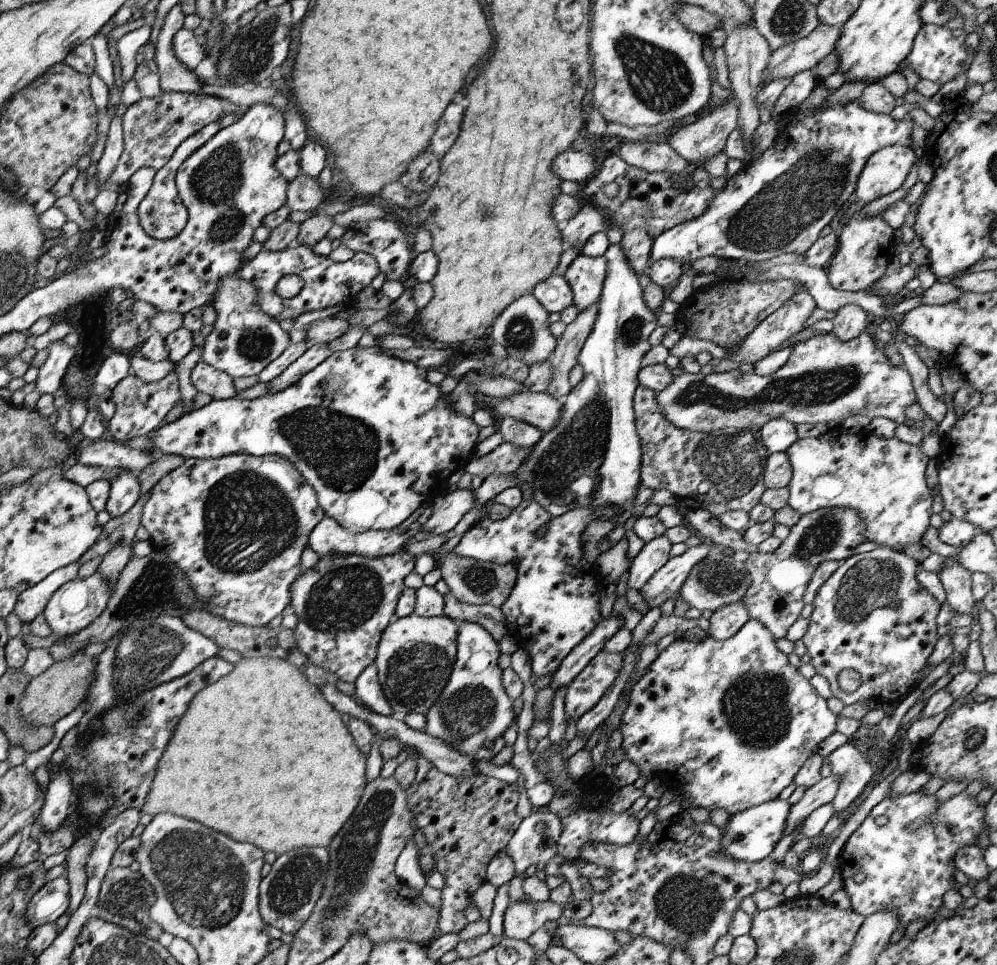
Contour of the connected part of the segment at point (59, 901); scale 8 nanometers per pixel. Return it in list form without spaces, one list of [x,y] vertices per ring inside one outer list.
[[[66,875],[42,885],[34,893],[26,909],[27,923],[34,929],[40,925],[55,923],[67,911],[70,902],[69,888]]]

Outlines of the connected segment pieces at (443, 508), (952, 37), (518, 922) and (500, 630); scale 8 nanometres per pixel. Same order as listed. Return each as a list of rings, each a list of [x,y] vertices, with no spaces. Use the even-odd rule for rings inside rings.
[[[457,489],[446,492],[433,501],[434,511],[428,522],[421,527],[418,537],[441,535],[452,531],[462,516],[475,506],[475,492],[472,489]]]
[[[923,24],[915,36],[910,54],[900,63],[898,72],[904,68],[912,68],[920,79],[932,80],[940,85],[956,78],[960,73],[965,72],[964,66],[970,66],[978,48],[973,54],[968,54],[964,41],[967,34],[963,28],[946,30],[943,26]]]
[[[538,901],[511,902],[504,914],[504,936],[525,941],[547,920],[562,919],[565,903]]]
[[[450,592],[443,597],[443,616],[479,624],[492,635],[496,642],[500,641],[505,634],[511,632],[501,607],[491,604],[467,604],[467,602],[460,602]]]

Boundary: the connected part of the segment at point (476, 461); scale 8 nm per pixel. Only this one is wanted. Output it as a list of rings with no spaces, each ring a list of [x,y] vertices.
[[[502,443],[491,453],[483,457],[472,458],[465,470],[472,476],[483,475],[484,477],[494,472],[500,474],[515,472],[530,453],[531,449],[519,449],[513,444]]]

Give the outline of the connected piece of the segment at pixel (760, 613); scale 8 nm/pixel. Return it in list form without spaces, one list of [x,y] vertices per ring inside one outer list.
[[[822,507],[812,512],[801,515],[797,523],[792,525],[788,536],[771,553],[752,553],[749,557],[743,557],[743,563],[751,578],[748,590],[741,600],[746,604],[750,618],[755,618],[763,624],[775,639],[785,637],[785,632],[798,617],[805,605],[803,601],[808,583],[817,568],[828,560],[844,562],[848,556],[854,555],[856,548],[867,540],[864,536],[867,526],[858,511],[848,507]]]

